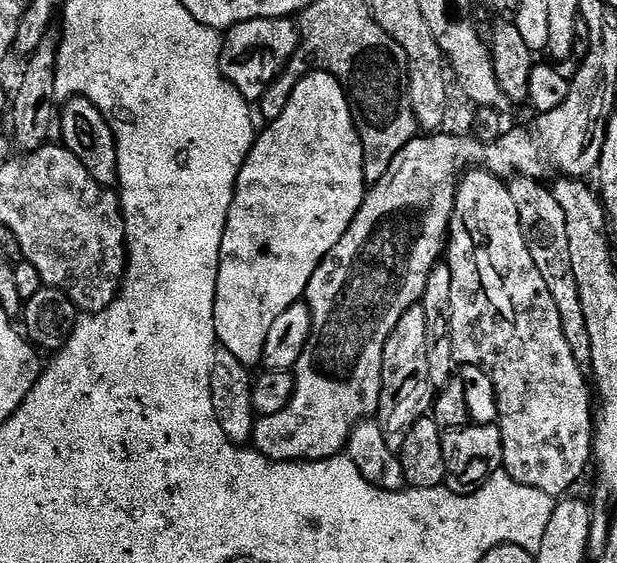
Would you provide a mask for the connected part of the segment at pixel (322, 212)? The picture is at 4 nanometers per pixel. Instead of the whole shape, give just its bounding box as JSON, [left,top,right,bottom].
[214,70,366,366]

